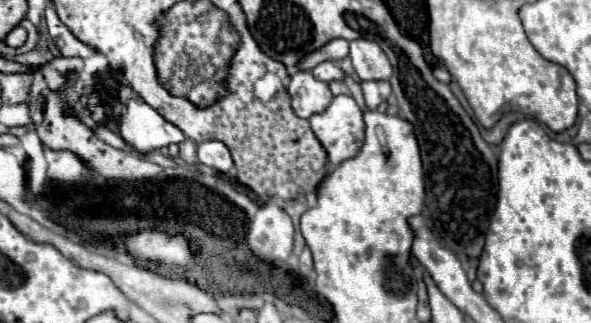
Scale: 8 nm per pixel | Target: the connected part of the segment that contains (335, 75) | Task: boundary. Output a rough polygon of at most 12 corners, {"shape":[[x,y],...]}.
{"shape":[[330,61],[312,69],[320,81],[344,81],[344,71]]}

